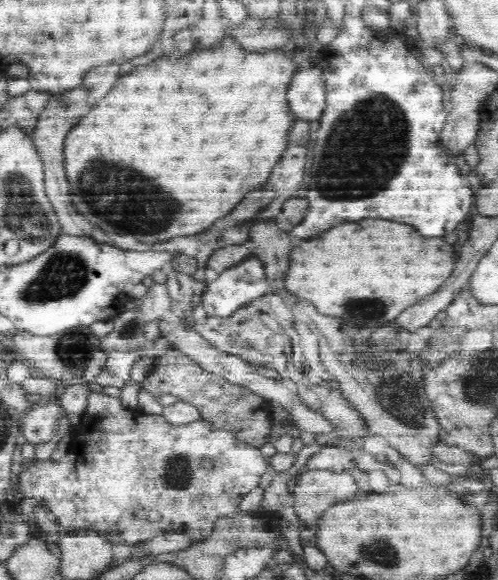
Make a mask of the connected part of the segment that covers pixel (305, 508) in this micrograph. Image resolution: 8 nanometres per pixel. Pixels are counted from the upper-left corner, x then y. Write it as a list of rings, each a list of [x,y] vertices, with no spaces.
[[[310,469],[300,473],[294,487],[293,507],[302,525],[315,525],[332,504],[362,495],[346,470]]]

